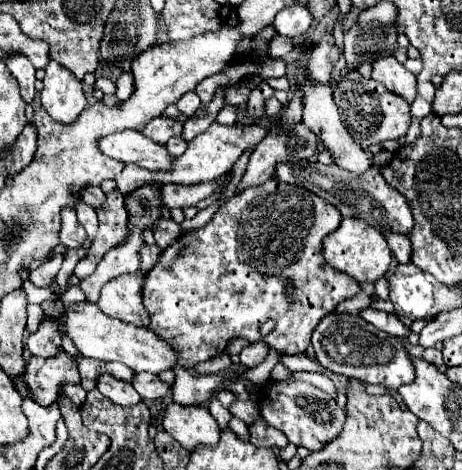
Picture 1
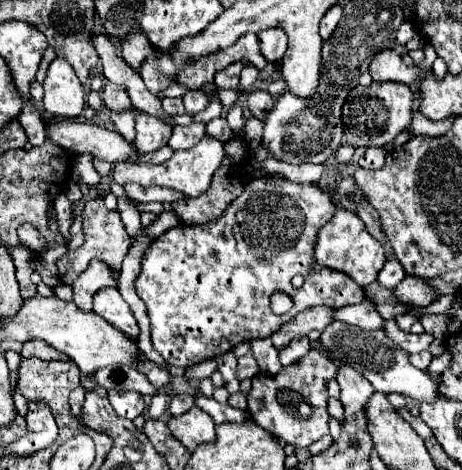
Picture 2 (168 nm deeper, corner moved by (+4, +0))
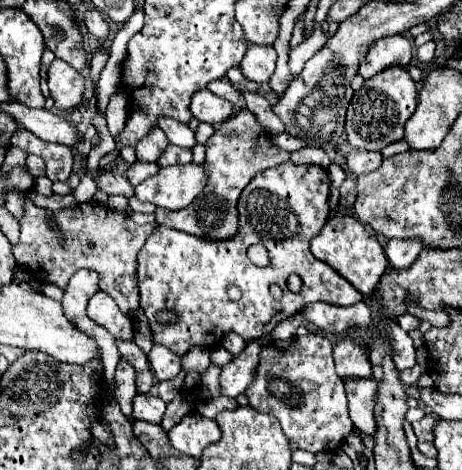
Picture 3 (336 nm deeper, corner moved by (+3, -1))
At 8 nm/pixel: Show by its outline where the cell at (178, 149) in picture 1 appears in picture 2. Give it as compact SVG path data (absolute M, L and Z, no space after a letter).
M164 146L164 148L160 148L160 150L152 152L152 154L144 154L144 156L138 158L136 162L140 162L140 164L164 164L172 154L174 154L174 152L172 152L168 146Z

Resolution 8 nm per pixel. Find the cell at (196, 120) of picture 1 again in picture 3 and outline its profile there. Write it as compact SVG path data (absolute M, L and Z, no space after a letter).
M169 145L157 163L159 163L159 167L165 167L165 165L177 165L177 163L185 165L185 163L189 163L191 159L193 159L193 151L191 151L191 149Z

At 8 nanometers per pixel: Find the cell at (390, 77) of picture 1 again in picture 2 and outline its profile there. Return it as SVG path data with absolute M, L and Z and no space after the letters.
M426 46L424 52L426 60L422 62L422 68L420 66L410 68L402 62L402 56L396 50L382 50L370 62L370 76L374 78L374 82L400 82L412 86L420 78L420 74L430 70L432 62L436 60L436 52L432 46Z

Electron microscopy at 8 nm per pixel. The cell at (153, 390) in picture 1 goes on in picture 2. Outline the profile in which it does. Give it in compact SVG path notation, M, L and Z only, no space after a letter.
M152 368L150 374L148 374L148 380L150 380L154 386L162 388L162 386L168 384L168 380L170 380L170 372L168 372L168 368Z

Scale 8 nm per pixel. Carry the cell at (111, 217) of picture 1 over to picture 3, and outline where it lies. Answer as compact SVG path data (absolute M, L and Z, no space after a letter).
M31 199L25 203L25 215L21 217L21 237L13 247L13 255L17 263L25 265L35 277L41 281L53 283L61 289L67 287L69 279L79 269L93 269L101 275L99 287L109 293L119 309L127 317L135 317L135 309L139 307L139 291L137 291L137 253L145 245L147 237L159 227L157 221L137 225L129 215L113 211L97 201L81 203L75 209L59 209L53 211L53 217L63 231L63 241L57 241L55 233L47 223L47 211L37 207Z

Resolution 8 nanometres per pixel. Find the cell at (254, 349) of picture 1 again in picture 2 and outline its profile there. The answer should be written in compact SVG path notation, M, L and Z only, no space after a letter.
M246 354L242 358L238 358L238 370L236 370L236 376L238 380L244 380L244 378L254 378L258 374L258 362L252 354Z

